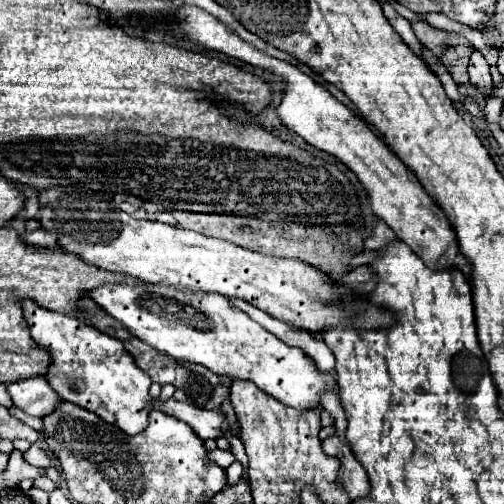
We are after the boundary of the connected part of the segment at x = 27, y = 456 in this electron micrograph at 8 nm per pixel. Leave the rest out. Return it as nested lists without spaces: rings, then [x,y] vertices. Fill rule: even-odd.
[[[32,444],[26,452],[24,452],[24,460],[32,466],[38,466],[38,468],[46,468],[46,466],[54,466],[50,454],[46,450],[42,450],[40,446]]]

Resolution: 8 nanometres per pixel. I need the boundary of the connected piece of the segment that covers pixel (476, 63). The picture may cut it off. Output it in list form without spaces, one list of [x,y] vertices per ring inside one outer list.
[[[474,50],[470,56],[470,66],[468,66],[468,74],[470,74],[470,82],[476,86],[488,86],[488,82],[492,80],[490,76],[490,66],[484,60],[484,56]]]

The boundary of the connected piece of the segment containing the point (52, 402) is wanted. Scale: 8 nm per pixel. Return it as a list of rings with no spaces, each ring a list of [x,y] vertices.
[[[32,376],[32,378],[8,382],[6,390],[16,408],[38,418],[50,414],[62,402],[58,394],[48,386],[44,376]]]

